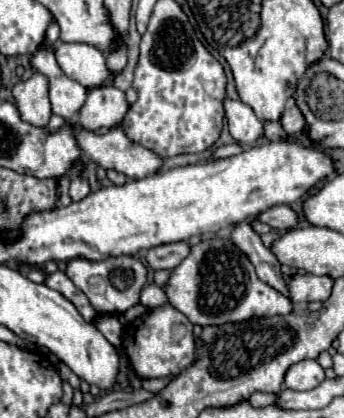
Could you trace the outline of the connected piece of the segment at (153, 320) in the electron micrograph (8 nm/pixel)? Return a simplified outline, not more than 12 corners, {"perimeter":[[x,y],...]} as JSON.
{"perimeter":[[172,306],[128,322],[124,352],[138,378],[194,362],[192,322]]}

